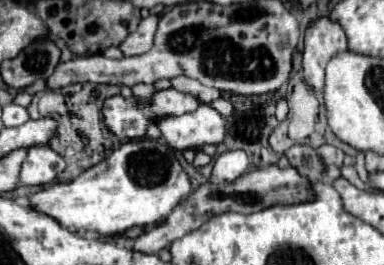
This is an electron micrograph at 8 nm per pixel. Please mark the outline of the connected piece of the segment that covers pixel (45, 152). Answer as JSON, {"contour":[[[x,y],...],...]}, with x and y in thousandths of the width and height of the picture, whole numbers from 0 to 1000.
{"contour":[[[91,551],[70,574],[70,604],[55,626],[49,687],[65,702],[122,702],[174,634],[159,581],[128,551]]]}

